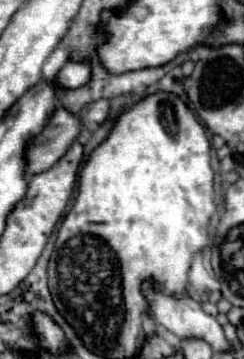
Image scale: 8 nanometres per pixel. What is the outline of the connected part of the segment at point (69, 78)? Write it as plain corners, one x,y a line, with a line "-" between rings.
67,61
61,71
57,73
57,81
61,87
67,87
67,89
77,89
81,85
85,85
89,81
89,63
73,63
73,61

